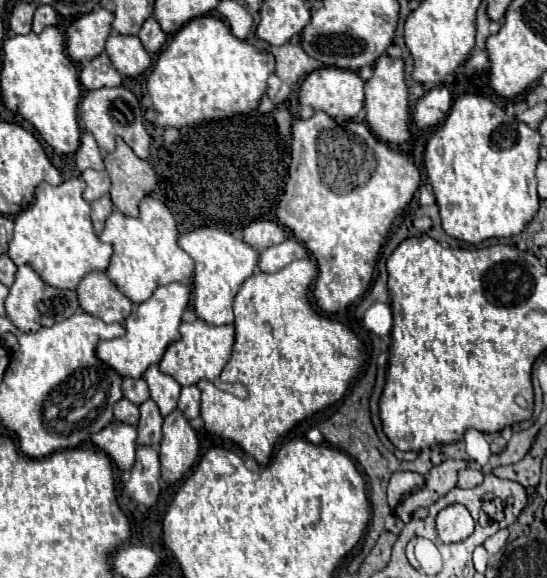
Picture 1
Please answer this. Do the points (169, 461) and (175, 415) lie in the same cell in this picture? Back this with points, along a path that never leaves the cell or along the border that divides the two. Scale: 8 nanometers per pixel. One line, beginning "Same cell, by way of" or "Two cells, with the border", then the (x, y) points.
Same cell, by way of (175, 445), (166, 427)

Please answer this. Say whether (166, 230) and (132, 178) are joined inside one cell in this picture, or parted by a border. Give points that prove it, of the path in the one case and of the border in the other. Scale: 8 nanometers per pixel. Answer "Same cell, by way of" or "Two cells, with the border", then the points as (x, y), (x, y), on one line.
Two cells, with the border (115, 209), (118, 210), (118, 212), (121, 212), (124, 216), (137, 218), (139, 216), (139, 205), (141, 199), (144, 199), (147, 195), (152, 195)

